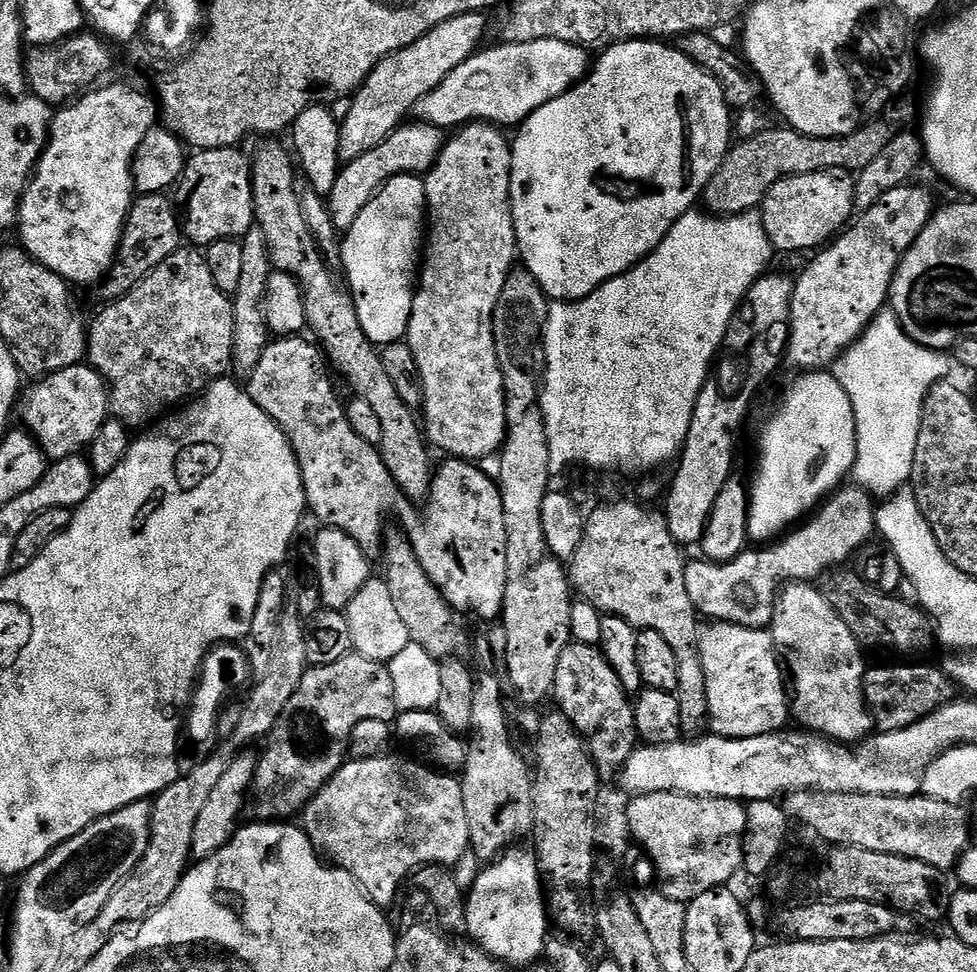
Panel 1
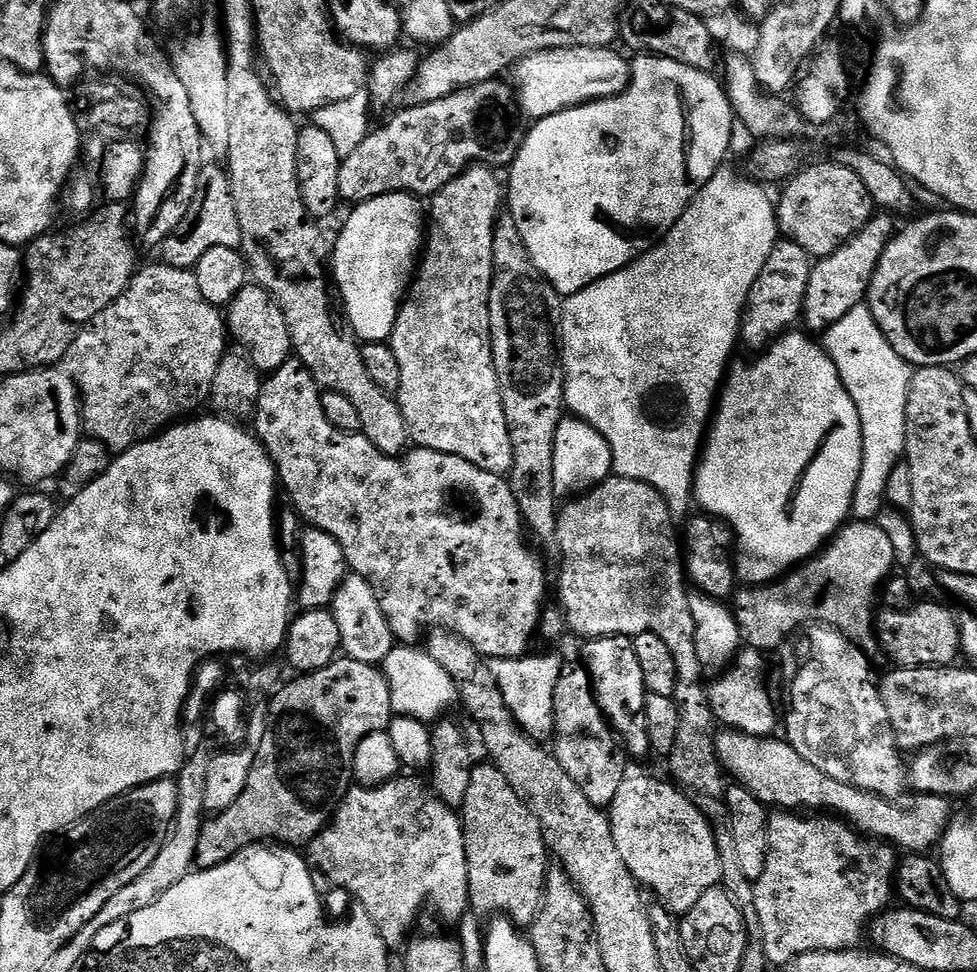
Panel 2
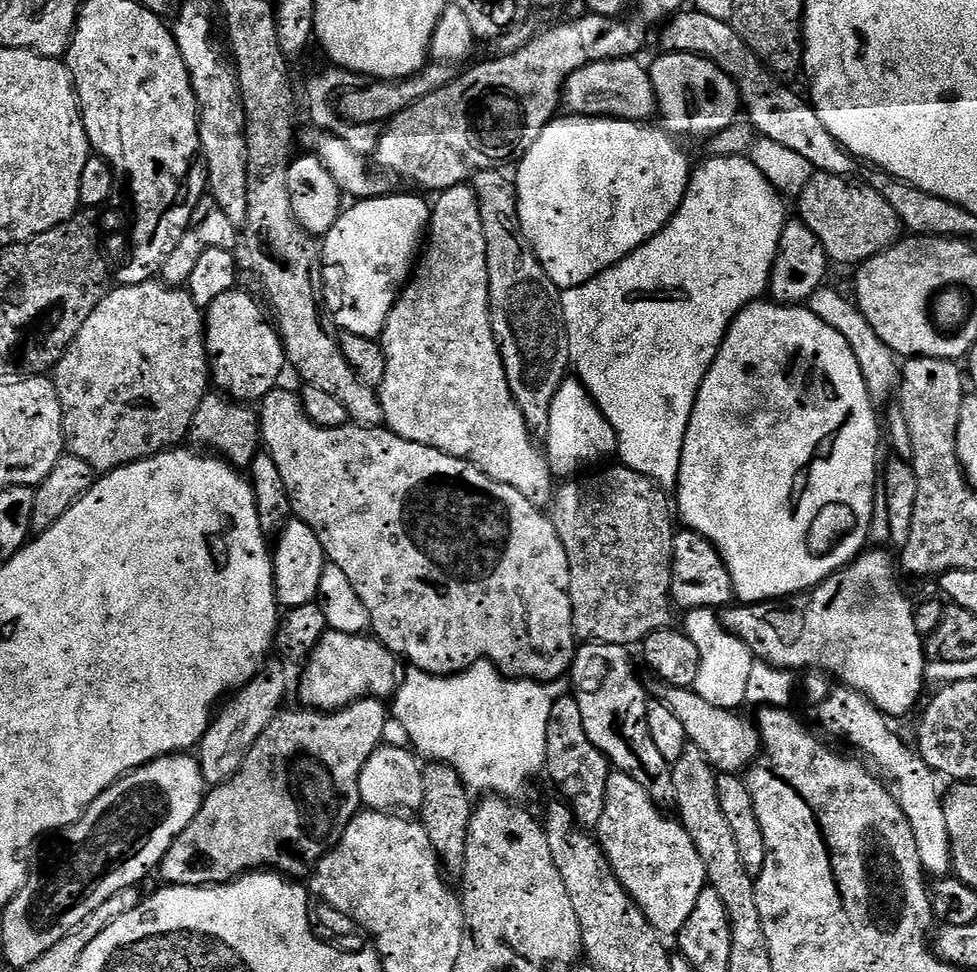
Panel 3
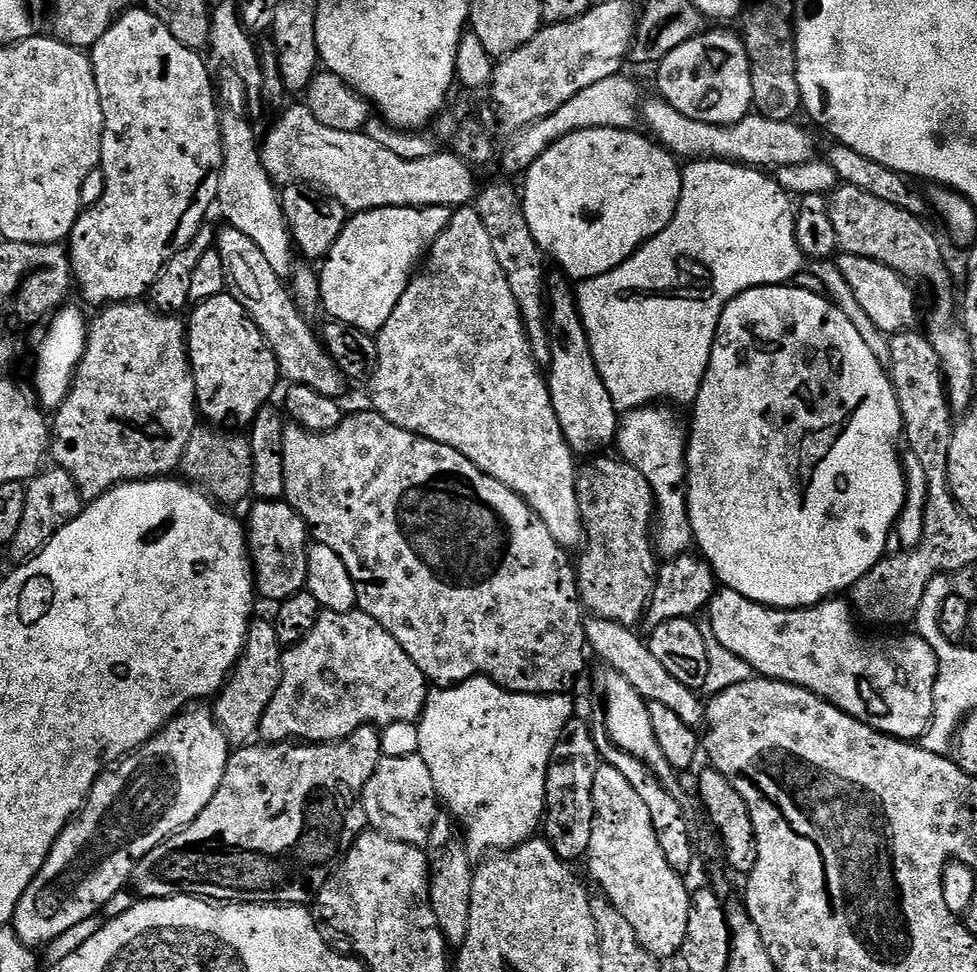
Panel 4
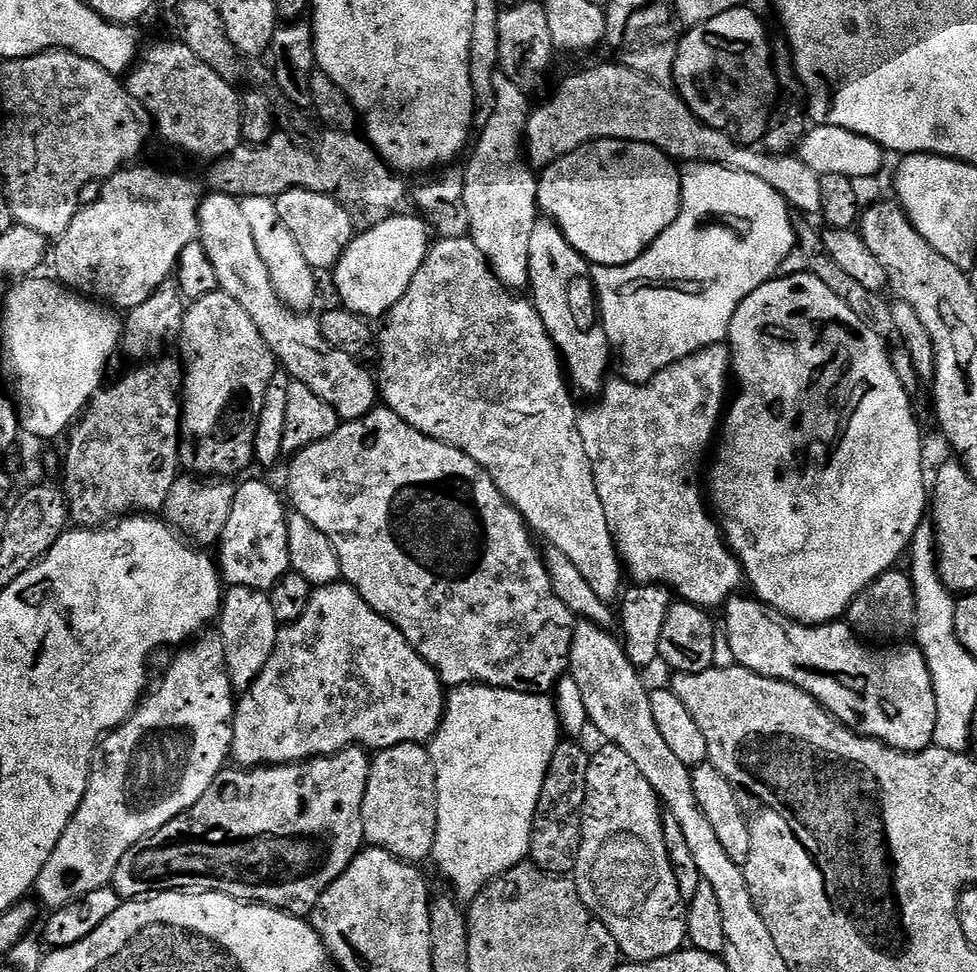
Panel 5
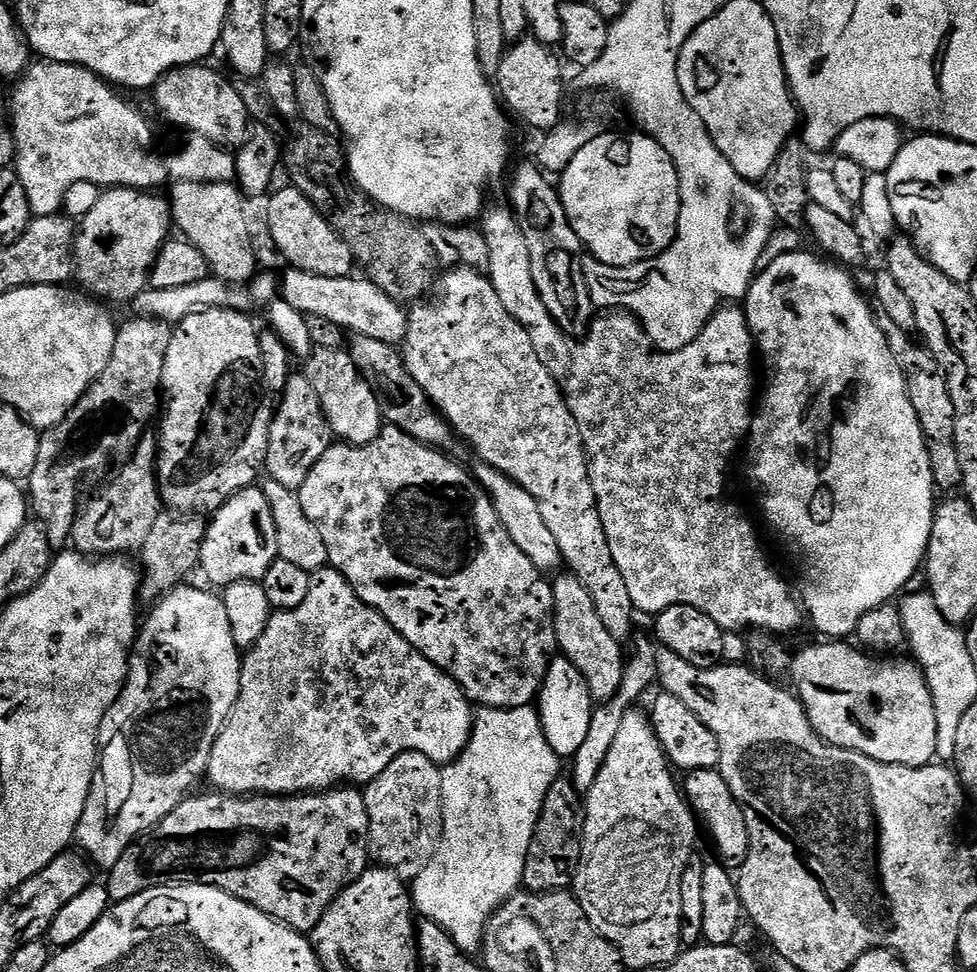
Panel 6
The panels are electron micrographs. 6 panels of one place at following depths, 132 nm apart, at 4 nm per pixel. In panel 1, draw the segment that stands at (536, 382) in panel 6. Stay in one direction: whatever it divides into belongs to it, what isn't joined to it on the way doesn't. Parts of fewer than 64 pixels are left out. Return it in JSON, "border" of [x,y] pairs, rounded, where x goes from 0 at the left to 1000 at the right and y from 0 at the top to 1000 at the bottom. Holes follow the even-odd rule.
{"border":[[[483,126],[472,131],[458,141],[450,162],[433,182],[436,250],[432,255],[432,275],[424,296],[416,347],[430,393],[432,440],[437,456],[443,462],[459,465],[454,467],[460,470],[480,475],[507,470],[520,448],[516,394],[506,360],[504,324],[510,315],[514,294],[526,279],[530,256],[522,208],[524,149],[521,141],[512,136],[515,135],[509,129],[498,126]]]}

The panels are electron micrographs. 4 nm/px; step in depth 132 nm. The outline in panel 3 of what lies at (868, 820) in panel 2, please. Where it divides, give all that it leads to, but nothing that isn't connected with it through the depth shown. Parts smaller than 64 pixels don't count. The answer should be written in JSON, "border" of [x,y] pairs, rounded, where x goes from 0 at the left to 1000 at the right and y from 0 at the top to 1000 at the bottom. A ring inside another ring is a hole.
{"border":[[[680,706],[677,709],[677,712],[673,712],[675,719],[679,720],[682,726],[686,726],[686,730],[690,730],[690,735],[698,742],[698,747],[701,748],[704,756],[705,766],[719,772],[719,776],[726,782],[734,795],[760,795],[779,777],[780,766],[778,764],[777,752],[767,742],[766,746],[759,738],[755,737],[757,735],[747,729],[735,729],[733,726],[727,726],[726,722],[716,718],[707,708],[686,708]]]}

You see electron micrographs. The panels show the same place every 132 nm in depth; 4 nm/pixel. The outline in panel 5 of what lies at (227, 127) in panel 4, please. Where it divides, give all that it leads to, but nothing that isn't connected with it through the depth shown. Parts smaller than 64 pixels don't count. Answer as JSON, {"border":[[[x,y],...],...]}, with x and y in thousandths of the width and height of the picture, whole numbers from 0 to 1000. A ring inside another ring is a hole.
{"border":[[[251,202],[246,206],[246,215],[256,233],[256,241],[260,245],[260,253],[264,253],[264,262],[272,273],[276,282],[276,290],[287,310],[299,321],[314,322],[323,313],[323,287],[325,281],[313,270],[305,249],[293,237],[289,224],[285,224],[282,207],[276,202]]]}

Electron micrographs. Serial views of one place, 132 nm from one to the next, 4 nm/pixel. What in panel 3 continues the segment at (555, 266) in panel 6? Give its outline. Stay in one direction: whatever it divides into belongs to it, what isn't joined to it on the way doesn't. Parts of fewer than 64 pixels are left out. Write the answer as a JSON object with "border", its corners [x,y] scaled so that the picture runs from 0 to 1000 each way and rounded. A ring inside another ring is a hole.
{"border":[[[579,389],[571,405],[567,405],[567,414],[563,414],[563,434],[559,452],[561,452],[561,461],[559,457],[561,481],[569,492],[589,491],[610,479],[605,477],[620,472],[625,465],[627,468],[633,461],[628,438],[620,434],[616,422],[607,414],[606,406],[598,398],[598,394],[589,389]]]}

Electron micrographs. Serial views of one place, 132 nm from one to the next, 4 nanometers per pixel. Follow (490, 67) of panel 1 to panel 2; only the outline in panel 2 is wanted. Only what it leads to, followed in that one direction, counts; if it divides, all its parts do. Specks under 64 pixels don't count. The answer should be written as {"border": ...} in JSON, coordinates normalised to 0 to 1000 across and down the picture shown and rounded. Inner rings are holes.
{"border":[[[629,48],[620,49],[564,49],[548,53],[533,62],[526,71],[526,94],[533,116],[548,126],[571,117],[580,111],[591,111],[609,103],[619,103],[637,97],[647,82],[646,65],[631,55]]]}

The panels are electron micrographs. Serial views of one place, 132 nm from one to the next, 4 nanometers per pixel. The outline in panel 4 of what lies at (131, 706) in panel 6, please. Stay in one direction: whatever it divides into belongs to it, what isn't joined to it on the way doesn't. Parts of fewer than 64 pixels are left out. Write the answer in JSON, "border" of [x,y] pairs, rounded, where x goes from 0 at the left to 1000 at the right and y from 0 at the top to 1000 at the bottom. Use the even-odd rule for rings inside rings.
{"border":[[[197,726],[185,733],[144,770],[131,775],[103,794],[85,831],[55,866],[43,895],[39,895],[35,907],[31,907],[27,920],[23,920],[16,938],[12,941],[11,952],[27,974],[37,977],[40,971],[41,974],[47,973],[55,965],[68,961],[72,953],[80,953],[80,949],[88,949],[93,942],[99,941],[108,932],[108,928],[117,924],[117,920],[132,913],[139,888],[154,879],[154,874],[158,874],[158,870],[162,870],[170,861],[199,846],[215,821],[219,821],[227,805],[227,796],[231,796],[235,763],[221,746],[218,729],[209,727],[213,726]]]}

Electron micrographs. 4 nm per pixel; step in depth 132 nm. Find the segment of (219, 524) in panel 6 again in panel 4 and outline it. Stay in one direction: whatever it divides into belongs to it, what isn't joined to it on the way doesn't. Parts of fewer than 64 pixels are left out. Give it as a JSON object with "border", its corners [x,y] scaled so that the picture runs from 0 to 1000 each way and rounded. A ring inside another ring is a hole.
{"border":[[[290,513],[261,515],[258,528],[252,534],[252,559],[256,583],[260,590],[260,605],[274,617],[286,619],[312,608],[315,599],[315,566],[317,544],[315,539]]]}

